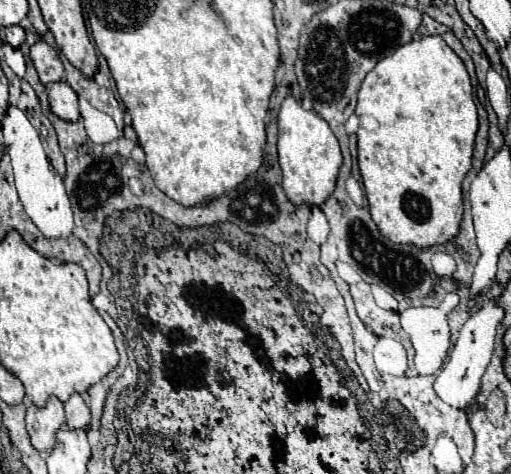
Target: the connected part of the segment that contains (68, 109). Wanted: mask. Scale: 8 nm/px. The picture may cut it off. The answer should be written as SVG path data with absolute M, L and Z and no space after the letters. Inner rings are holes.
M66 81L50 85L48 101L50 101L50 111L56 117L60 117L64 121L78 121L80 119L78 97L76 97L74 89L70 89L70 85L66 85Z

